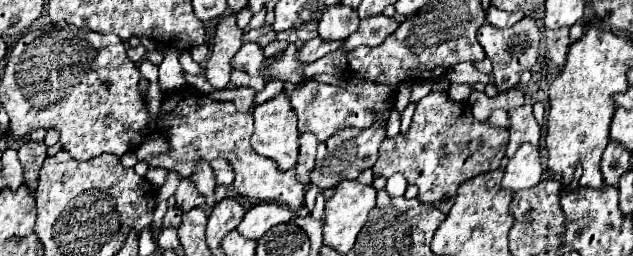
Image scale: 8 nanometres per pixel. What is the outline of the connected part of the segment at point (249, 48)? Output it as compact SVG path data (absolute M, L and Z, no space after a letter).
M248 42L248 44L244 44L244 46L240 48L240 52L234 56L232 66L234 66L234 68L242 68L242 70L246 70L248 74L256 76L256 74L260 72L260 68L262 68L262 62L264 62L264 60L266 60L264 50L262 50L258 44Z

